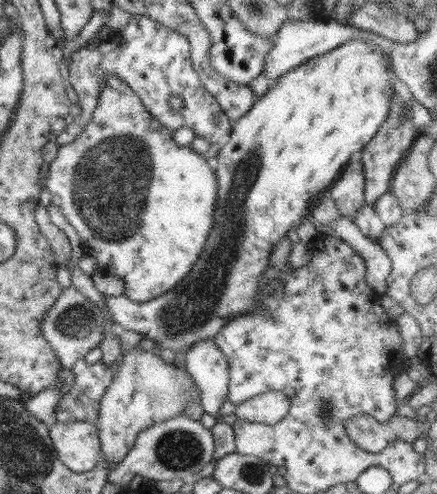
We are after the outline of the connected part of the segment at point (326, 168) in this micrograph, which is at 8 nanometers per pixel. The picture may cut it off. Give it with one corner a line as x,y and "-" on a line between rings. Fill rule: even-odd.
351,40
343,44
340,48
335,48
326,54
321,54
320,56
315,56
307,60
304,64
298,66
298,68
278,78
275,85
269,87
266,94
259,97
249,112
233,123
228,138
221,143
221,149
218,152
218,168
214,170
216,177
218,177
216,206
214,206
214,210
216,210
216,212
214,212
214,228
212,228
212,232
210,232
210,236
208,236
208,240
206,240
206,246
204,246
204,250
202,250
202,254
200,254
200,260
194,263
190,274
186,274
186,276
174,286
174,290
161,294
152,300
134,302
124,294
116,297
105,297
103,295
106,306
112,315
112,320
126,328
126,330
142,333
145,338
155,340
155,342
159,344
158,348
169,348
172,351
186,351
199,340
213,338
213,336
218,334
220,330
222,330
222,327
233,318
251,314
253,310
257,310
257,308
259,308
259,300
261,299
258,282
262,279
265,269
269,268
268,257
272,249
276,248
276,244
278,244
284,236
287,236
287,232
291,228
295,228
296,224
300,224
300,221
309,215
315,198
331,188
332,184
334,184
341,175
347,163
366,147
366,143
374,138
380,125
386,120
390,110
391,98
395,93
394,85
390,83
392,72
389,58
387,58
388,55
389,54
383,52
381,46
377,46
377,44
371,44
371,42
367,42
367,40

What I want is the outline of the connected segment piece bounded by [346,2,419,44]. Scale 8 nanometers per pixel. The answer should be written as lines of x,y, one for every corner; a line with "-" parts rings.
367,2
357,8
347,20
347,24
360,30
369,30
392,42
414,42
419,35
413,21
398,14
386,4

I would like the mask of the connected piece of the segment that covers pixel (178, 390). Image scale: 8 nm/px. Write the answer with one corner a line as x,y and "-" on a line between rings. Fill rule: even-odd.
139,343
133,349
126,351
125,355
121,354
117,373
100,401
96,426
99,430
98,434
104,459
109,462
109,472
113,471
117,464
122,462
141,430
156,426
160,422
166,422
166,420
176,418
176,416
184,416
183,412
188,403
199,404
200,402
200,389
196,386
186,368
177,366
175,361
172,365
168,365
168,363
162,361
162,357
160,357
157,350
141,351
138,346

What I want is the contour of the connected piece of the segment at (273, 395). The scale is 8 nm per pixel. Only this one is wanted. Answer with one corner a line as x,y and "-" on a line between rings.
269,390
260,396
241,402
236,407
236,417
241,422
276,425
288,414
290,399
279,390

